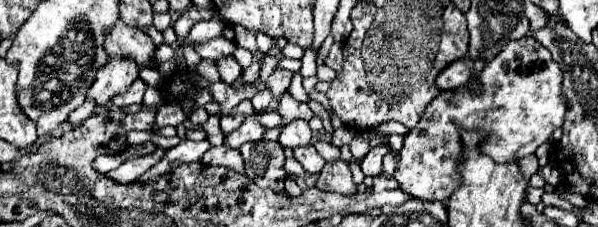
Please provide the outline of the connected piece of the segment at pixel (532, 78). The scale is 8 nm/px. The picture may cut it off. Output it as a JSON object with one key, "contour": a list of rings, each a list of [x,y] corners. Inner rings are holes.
{"contour":[[[533,36],[509,42],[497,58],[493,58],[483,74],[483,92],[473,96],[467,86],[461,90],[441,92],[429,102],[419,124],[405,136],[405,146],[399,152],[399,164],[395,178],[401,190],[421,200],[447,200],[459,186],[459,154],[461,138],[459,130],[483,130],[489,132],[481,150],[495,162],[511,162],[533,154],[543,142],[551,140],[555,128],[563,124],[567,102],[561,92],[563,72],[553,62],[549,50]]]}

